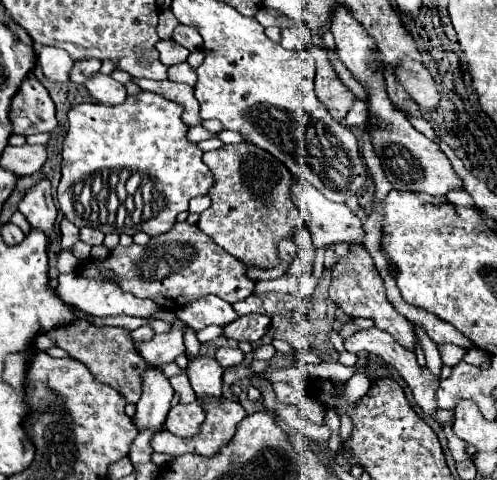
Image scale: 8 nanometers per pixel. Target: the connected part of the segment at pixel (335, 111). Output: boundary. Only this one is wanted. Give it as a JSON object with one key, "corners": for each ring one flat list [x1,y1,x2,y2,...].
{"corners":[[319,48,319,56,315,56,317,62,317,74,315,74,315,94,317,98,327,106,329,114,341,122,345,118,345,114,349,112,349,108,355,102,353,92,339,80,339,76,335,74,327,52,323,48]]}

